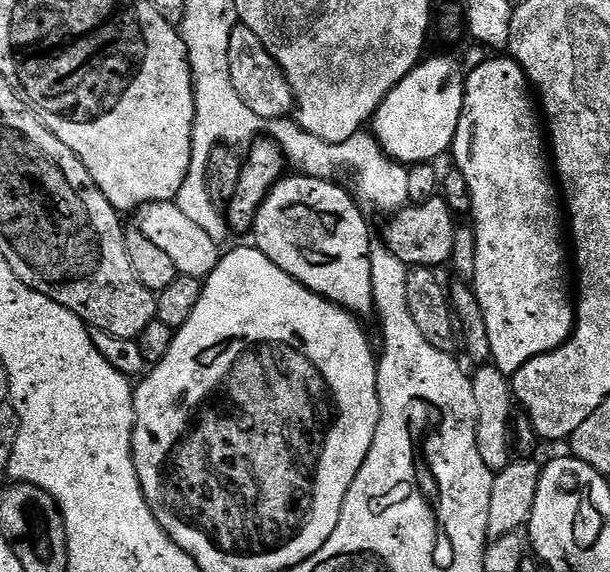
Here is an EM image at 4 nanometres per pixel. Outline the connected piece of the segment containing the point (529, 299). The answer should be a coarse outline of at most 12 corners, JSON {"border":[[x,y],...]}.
{"border":[[524,69],[466,75],[453,166],[474,296],[513,377],[576,322]]}

